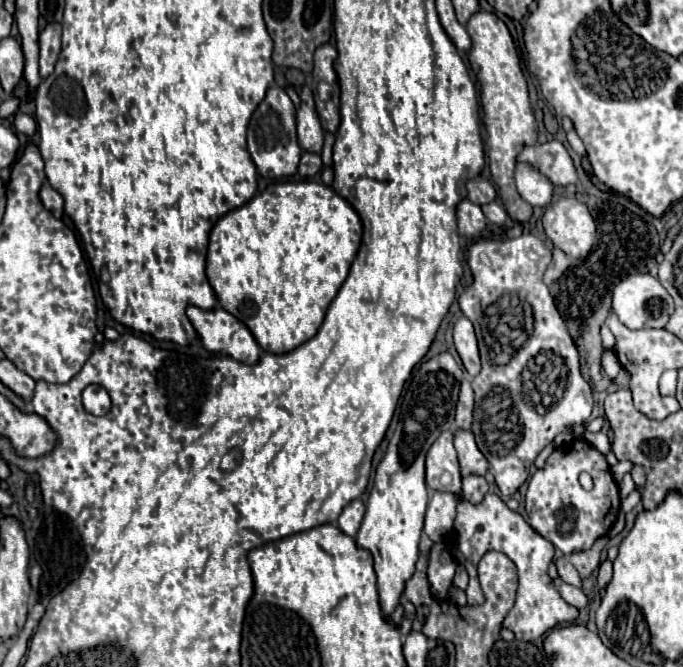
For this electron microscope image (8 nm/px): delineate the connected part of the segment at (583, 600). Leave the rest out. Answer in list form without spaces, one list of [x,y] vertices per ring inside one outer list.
[[[557,577],[557,579],[555,579],[555,589],[559,591],[559,595],[561,595],[569,605],[573,605],[573,607],[577,607],[577,609],[587,607],[587,597],[585,597],[585,593],[583,593],[579,587],[567,585],[567,583],[563,583],[563,581]]]

